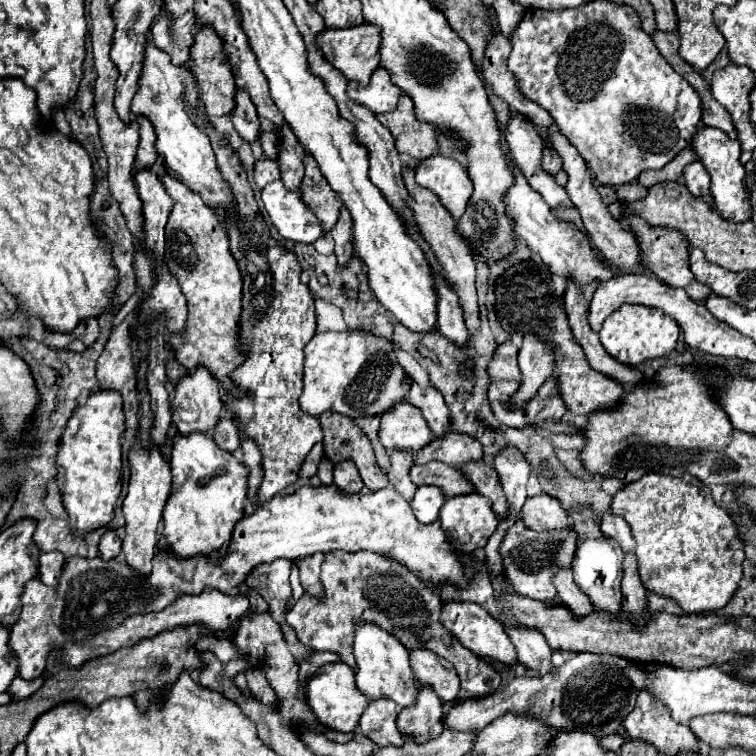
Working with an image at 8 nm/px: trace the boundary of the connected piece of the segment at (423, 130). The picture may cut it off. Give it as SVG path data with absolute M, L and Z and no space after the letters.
M402 94L396 110L380 114L378 120L392 132L398 154L416 160L424 160L436 154L436 126L416 118L410 96Z

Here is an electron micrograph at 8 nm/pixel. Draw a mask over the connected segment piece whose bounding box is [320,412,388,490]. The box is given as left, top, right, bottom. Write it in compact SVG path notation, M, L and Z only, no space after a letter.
M324 412L320 416L320 426L324 432L324 452L330 460L354 460L364 484L370 490L380 490L388 486L388 476L374 460L368 436L360 428L356 428L352 418Z

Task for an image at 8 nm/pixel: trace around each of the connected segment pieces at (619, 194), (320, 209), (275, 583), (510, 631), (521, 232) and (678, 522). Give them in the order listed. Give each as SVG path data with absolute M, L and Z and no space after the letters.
M632 182L632 184L622 184L618 190L616 190L616 198L620 202L636 202L636 200L642 200L646 196L646 188Z
M306 156L304 164L306 164L306 174L300 186L302 200L304 204L308 204L312 214L320 220L322 230L330 232L342 208L340 198L336 196L336 192L332 192L332 188L328 188L328 182L324 180L324 176L320 176L320 170L316 168L316 160L312 160L312 156Z
M278 558L270 564L260 564L248 574L244 582L248 590L256 590L268 602L268 614L278 624L286 622L288 602L292 600L290 566L292 560L286 558Z
M506 626L506 634L510 636L518 662L544 674L552 670L550 656L552 648L548 648L544 636L536 628L526 628L526 626Z
M510 160L510 170L514 174L514 184L506 190L504 194L504 204L506 204L506 216L512 222L514 234L534 252L542 258L546 266L552 268L552 272L562 274L562 276L572 276L574 280L586 284L592 280L610 280L614 274L612 270L600 262L596 252L590 248L590 242L584 240L584 234L574 230L572 224L556 220L556 216L550 212L548 204L544 198L534 192L528 184L528 180L518 172L516 164Z
M648 472L640 480L630 482L618 490L612 498L610 510L612 514L622 516L632 528L632 536L638 544L636 558L644 588L674 598L684 608L684 612L714 612L728 604L742 578L744 542L738 538L736 522L714 502L708 486L700 484L700 480L690 474L664 476Z

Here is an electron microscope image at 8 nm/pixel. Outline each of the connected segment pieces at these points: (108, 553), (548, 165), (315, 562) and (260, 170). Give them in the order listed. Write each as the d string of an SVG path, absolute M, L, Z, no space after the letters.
M108 530L108 532L100 538L98 550L100 550L100 556L102 556L104 560L110 560L110 558L116 558L116 556L120 554L120 546L122 546L120 532L118 532L118 530Z
M544 148L542 150L542 168L546 172L550 172L552 176L562 168L562 158L558 156L556 150L552 150L552 148Z
M324 554L306 556L304 560L300 560L300 582L306 590L306 594L310 594L316 600L320 600L324 596L324 588L322 588L322 582L320 582L322 562L324 562Z
M262 158L262 160L256 162L256 166L254 166L254 186L258 190L264 188L266 182L272 182L272 180L278 180L278 178L280 178L280 168L278 168L276 160Z

